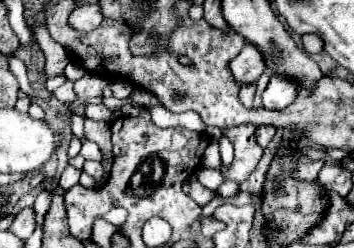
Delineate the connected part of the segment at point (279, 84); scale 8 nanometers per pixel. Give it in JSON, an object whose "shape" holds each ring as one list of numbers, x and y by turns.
{"shape":[[272,76,264,94,262,94,262,108,266,110,284,110,288,104,294,102,298,96,296,82,290,82,282,76]]}

